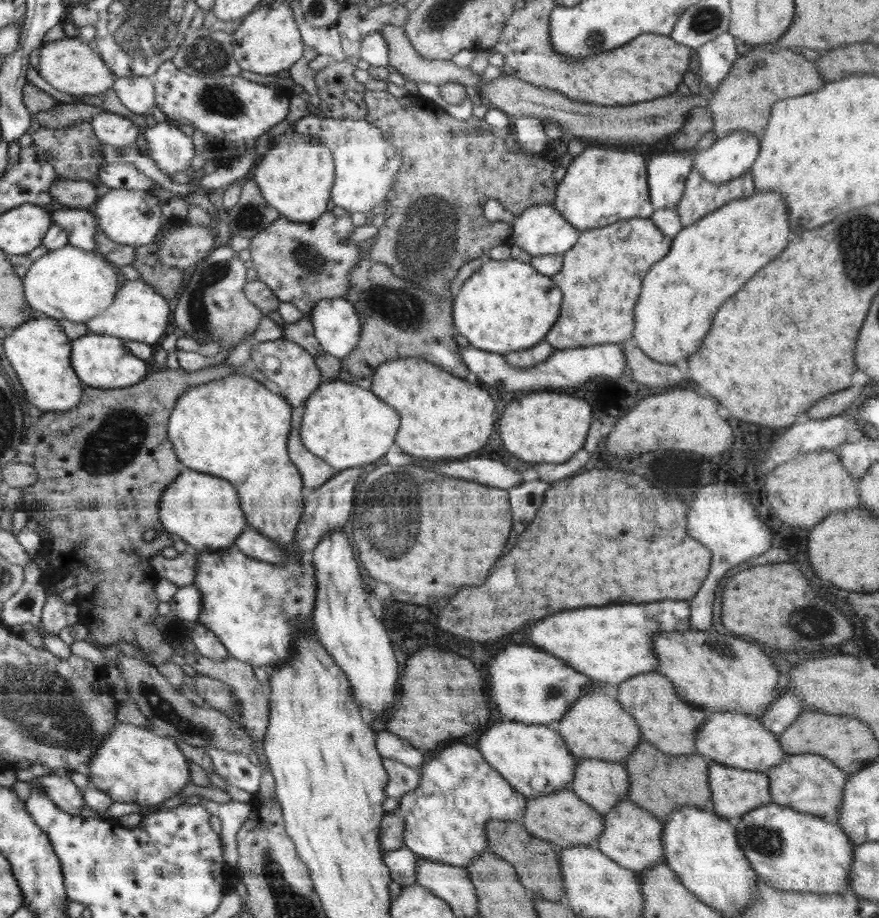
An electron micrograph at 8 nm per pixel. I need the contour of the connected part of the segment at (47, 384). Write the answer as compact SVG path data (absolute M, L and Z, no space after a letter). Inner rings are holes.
M38 317L15 328L3 342L8 356L28 400L40 410L70 410L81 402L82 384L70 364L70 340L56 319Z

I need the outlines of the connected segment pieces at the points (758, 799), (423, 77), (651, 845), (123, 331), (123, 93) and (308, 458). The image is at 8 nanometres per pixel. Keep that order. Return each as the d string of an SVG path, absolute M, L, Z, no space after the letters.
M711 762L709 765L709 787L711 790L710 800L713 802L715 813L724 819L734 818L734 816L740 818L743 814L772 802L769 778L765 772L748 771Z
M387 24L386 26L379 28L378 32L384 38L384 41L386 41L386 45L388 46L389 68L392 71L402 74L405 79L414 80L414 82L428 82L438 86L444 83L457 82L463 84L466 88L471 90L472 93L474 90L477 90L476 85L482 75L474 74L471 71L471 68L468 67L460 68L456 66L452 60L429 59L422 57L412 47L412 44L406 37L406 33L402 26Z
M629 799L619 802L603 816L603 833L596 840L596 847L616 864L636 874L665 860L662 846L663 824L651 812L640 808Z
M140 278L134 281L126 280L117 292L114 302L94 319L82 324L88 325L88 333L117 336L123 340L138 340L154 345L164 336L172 305L172 302Z
M119 76L113 89L122 106L133 114L144 116L154 108L155 90L146 76Z
M304 405L292 407L292 426L287 440L287 451L289 452L290 460L300 471L303 488L307 492L322 486L337 474L337 471L319 456L304 448L301 443L300 427L304 409Z

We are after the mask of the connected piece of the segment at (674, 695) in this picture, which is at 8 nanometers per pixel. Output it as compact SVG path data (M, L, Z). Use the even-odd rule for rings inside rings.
M656 671L643 672L637 674L624 682L618 684L618 702L621 707L629 712L640 726L642 740L650 742L658 750L668 755L680 755L680 754L695 754L695 738L699 728L705 723L707 719L707 711L696 708L690 705L688 702L683 701L678 696L678 691L673 684L664 676Z

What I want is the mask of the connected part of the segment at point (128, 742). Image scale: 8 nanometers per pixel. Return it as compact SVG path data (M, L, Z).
M120 721L98 748L89 762L88 770L90 785L104 791L112 803L138 803L141 806L163 805L165 801L177 796L191 778L188 759L176 745L175 739L162 738L161 734L155 733L152 729Z

